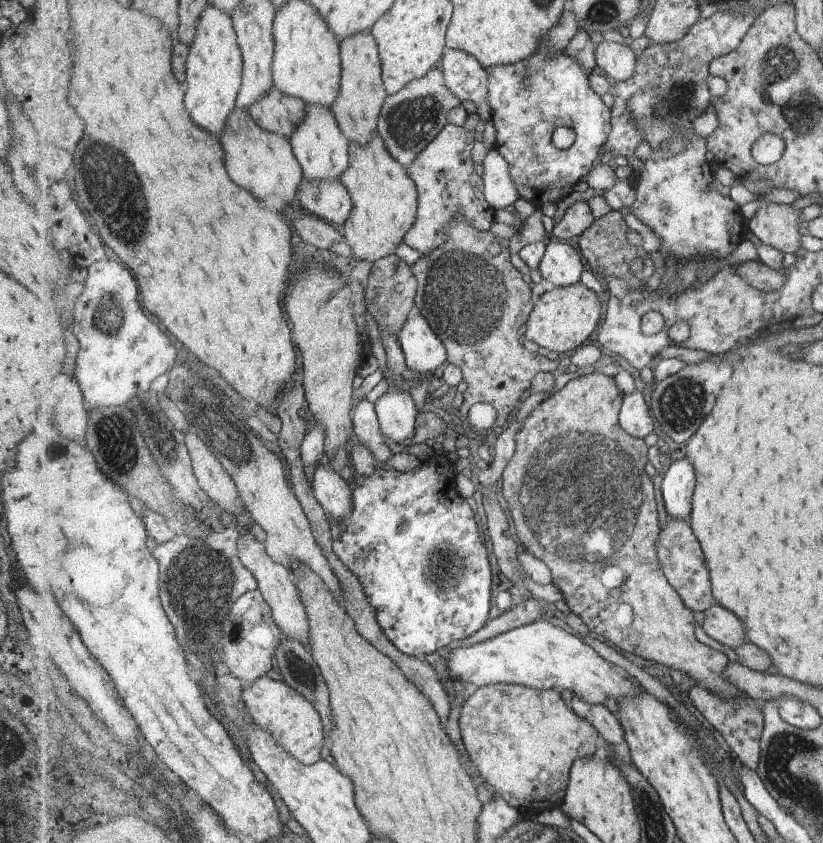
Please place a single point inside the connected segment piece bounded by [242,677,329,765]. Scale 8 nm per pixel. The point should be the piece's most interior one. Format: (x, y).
(289, 716)

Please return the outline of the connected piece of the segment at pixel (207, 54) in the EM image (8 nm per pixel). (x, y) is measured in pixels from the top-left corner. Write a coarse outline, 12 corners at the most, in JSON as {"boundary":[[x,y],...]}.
{"boundary":[[209,4],[187,60],[186,108],[221,134],[244,58],[227,12]]}

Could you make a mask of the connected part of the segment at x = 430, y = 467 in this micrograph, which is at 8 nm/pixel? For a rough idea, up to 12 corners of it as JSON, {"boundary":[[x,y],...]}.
{"boundary":[[447,454],[358,471],[337,558],[405,654],[488,623]]}

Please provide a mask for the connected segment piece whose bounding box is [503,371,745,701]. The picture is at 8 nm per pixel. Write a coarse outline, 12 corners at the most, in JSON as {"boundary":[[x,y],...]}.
{"boundary":[[584,371],[516,436],[523,546],[601,638],[735,701],[659,560],[647,440]]}

